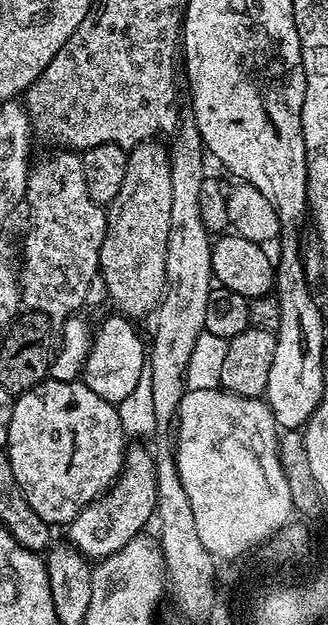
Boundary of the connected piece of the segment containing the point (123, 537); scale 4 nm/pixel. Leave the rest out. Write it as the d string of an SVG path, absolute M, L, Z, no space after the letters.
M129 445L125 449L124 465L116 483L92 503L88 503L68 525L67 539L89 560L100 561L126 546L141 535L156 510L155 457L142 446Z

